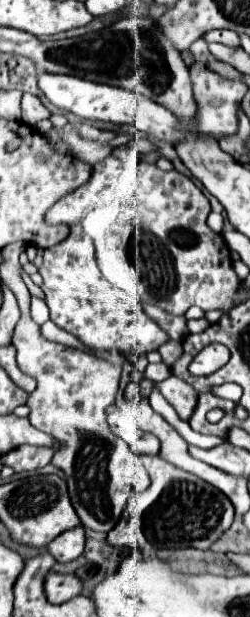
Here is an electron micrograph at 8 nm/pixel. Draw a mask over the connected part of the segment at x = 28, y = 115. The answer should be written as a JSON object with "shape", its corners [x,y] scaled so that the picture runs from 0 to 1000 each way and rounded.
{"shape":[[[92,151],[84,160],[84,180],[92,180],[92,196],[108,203],[140,203],[164,193],[188,193],[204,183],[172,173],[172,167],[156,164],[156,157],[124,154],[124,151]]]}

